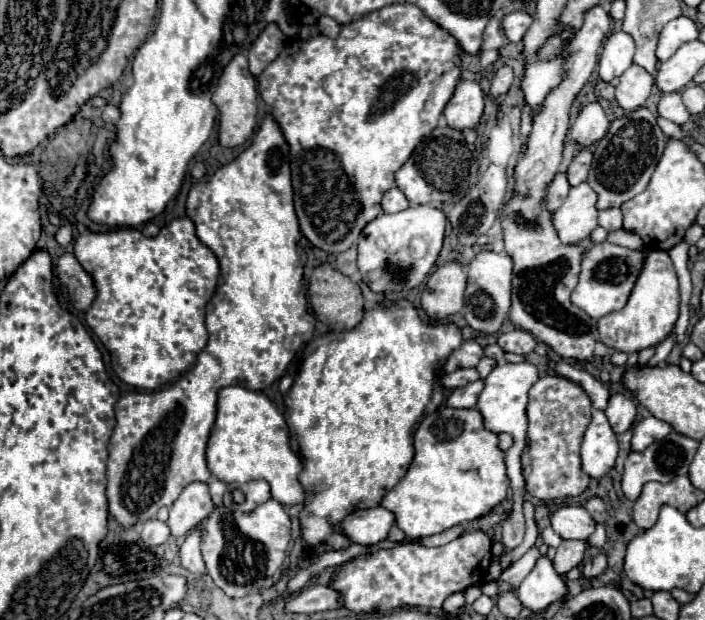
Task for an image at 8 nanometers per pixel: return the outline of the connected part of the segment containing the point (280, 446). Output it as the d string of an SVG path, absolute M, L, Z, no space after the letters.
M228 386L218 392L218 414L208 440L206 458L210 472L222 482L266 480L272 498L280 504L304 504L306 492L298 480L302 460L290 448L290 430L284 416L262 392L250 392L242 386Z

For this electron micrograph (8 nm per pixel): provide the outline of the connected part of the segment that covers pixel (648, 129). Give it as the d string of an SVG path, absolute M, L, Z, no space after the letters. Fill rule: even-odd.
M642 106L626 114L624 118L614 120L610 124L608 134L594 146L594 158L586 180L590 188L598 194L596 208L604 210L604 208L622 206L626 200L644 192L664 152L664 146L666 146L666 138L656 124L656 114L652 114L648 108Z

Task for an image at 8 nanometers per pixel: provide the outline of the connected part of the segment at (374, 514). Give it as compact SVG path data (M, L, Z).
M382 506L368 510L354 510L342 520L342 534L356 544L370 546L378 544L388 536L388 530L394 524L394 514Z

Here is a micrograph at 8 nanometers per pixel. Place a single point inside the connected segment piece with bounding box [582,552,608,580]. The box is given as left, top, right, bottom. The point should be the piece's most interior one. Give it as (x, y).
(593, 569)

